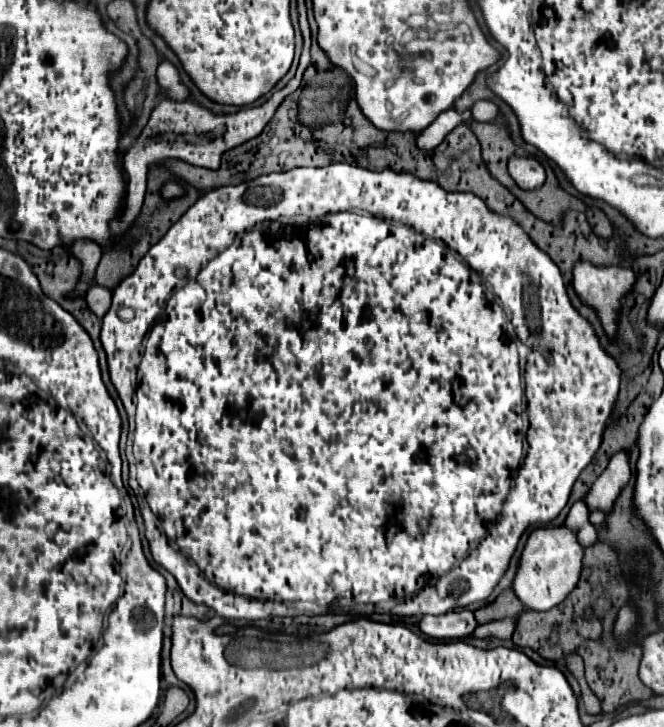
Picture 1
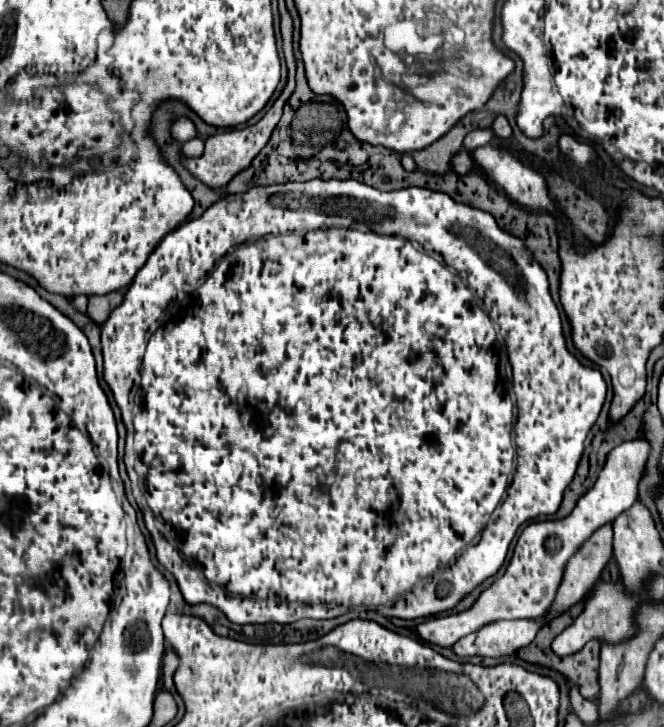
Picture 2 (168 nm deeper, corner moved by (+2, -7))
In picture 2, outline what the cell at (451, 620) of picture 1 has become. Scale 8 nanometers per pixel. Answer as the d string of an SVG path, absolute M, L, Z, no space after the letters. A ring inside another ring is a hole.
M570 513L564 519L532 521L520 533L514 555L506 567L506 573L496 579L488 589L480 593L476 603L460 613L438 617L432 621L424 621L416 627L416 633L432 645L452 647L460 637L482 629L488 623L498 619L540 619L546 615L556 589L562 581L562 571L568 559L578 551L580 543L592 535L600 525L588 525L580 513Z

